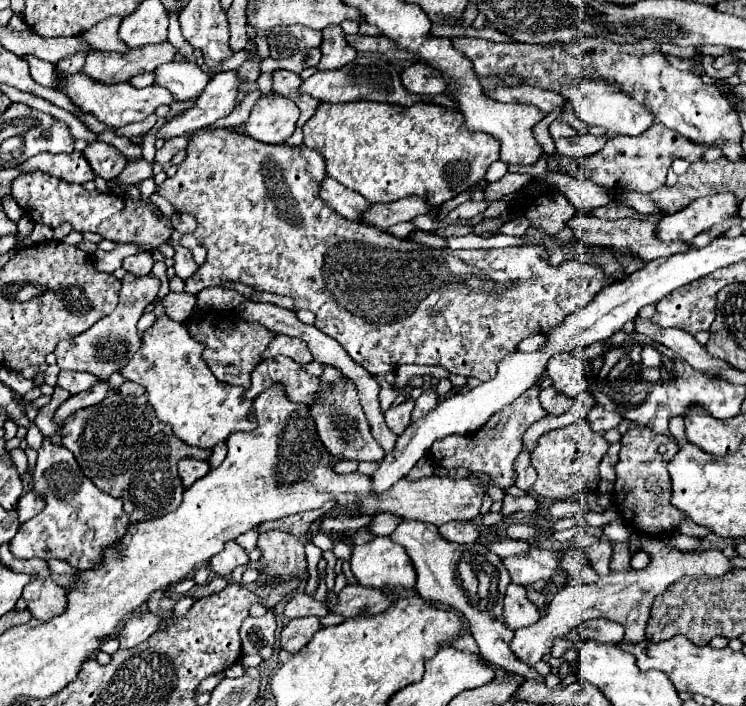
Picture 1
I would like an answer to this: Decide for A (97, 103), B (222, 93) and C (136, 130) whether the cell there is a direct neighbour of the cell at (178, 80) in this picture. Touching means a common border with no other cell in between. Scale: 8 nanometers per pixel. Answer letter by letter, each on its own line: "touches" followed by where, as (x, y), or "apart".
A: touches (167, 89)
B: touches (203, 90)
C: apart

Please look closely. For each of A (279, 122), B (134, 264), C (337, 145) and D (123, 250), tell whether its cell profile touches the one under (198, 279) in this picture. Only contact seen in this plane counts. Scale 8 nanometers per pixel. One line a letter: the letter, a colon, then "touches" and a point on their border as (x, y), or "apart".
A: touches (263, 141)
B: apart
C: touches (320, 154)
D: apart

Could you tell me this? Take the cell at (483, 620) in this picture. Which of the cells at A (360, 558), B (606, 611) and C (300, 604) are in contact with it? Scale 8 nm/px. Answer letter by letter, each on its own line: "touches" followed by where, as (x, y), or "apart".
A: touches (409, 557)
B: touches (516, 655)
C: apart

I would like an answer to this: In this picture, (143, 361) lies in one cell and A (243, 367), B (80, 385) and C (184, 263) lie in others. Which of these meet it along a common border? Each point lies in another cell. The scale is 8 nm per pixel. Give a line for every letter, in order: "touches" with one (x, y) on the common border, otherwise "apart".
A: touches (206, 363)
B: apart
C: apart

